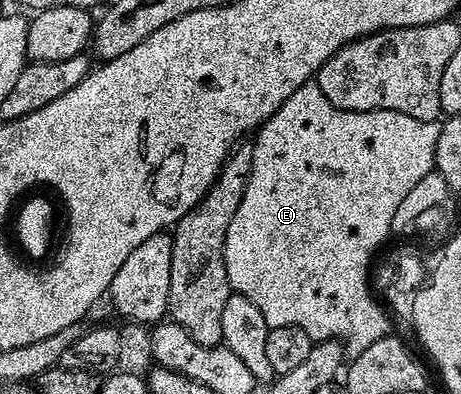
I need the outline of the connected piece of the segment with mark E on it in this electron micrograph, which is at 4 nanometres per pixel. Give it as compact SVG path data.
M314 80L306 81L304 85L297 87L297 91L293 91L293 95L289 95L289 99L285 99L285 103L281 103L281 107L277 107L275 114L264 125L259 126L253 137L253 167L249 175L249 183L245 187L245 195L241 195L241 207L237 207L236 213L233 214L233 223L229 223L229 231L225 235L225 275L229 279L232 290L240 293L245 299L249 299L249 303L253 303L253 307L257 307L257 311L261 311L261 315L265 315L265 323L268 329L273 327L301 327L301 331L305 331L310 335L312 342L342 341L348 358L355 357L361 351L365 351L365 347L370 347L372 343L377 343L377 339L383 337L383 317L379 317L379 309L375 309L375 305L371 305L371 300L367 298L367 289L363 289L363 268L367 266L367 253L371 253L372 247L379 247L379 237L383 237L383 233L387 229L387 221L391 221L391 213L397 212L401 199L405 198L407 192L413 191L413 187L423 176L429 175L435 169L435 152L437 151L439 127L439 121L413 119L413 115L405 115L401 111L374 109L373 111L358 113L348 109L338 109L333 107L333 103L329 103L329 99L325 99L325 91L321 91L321 87Z

